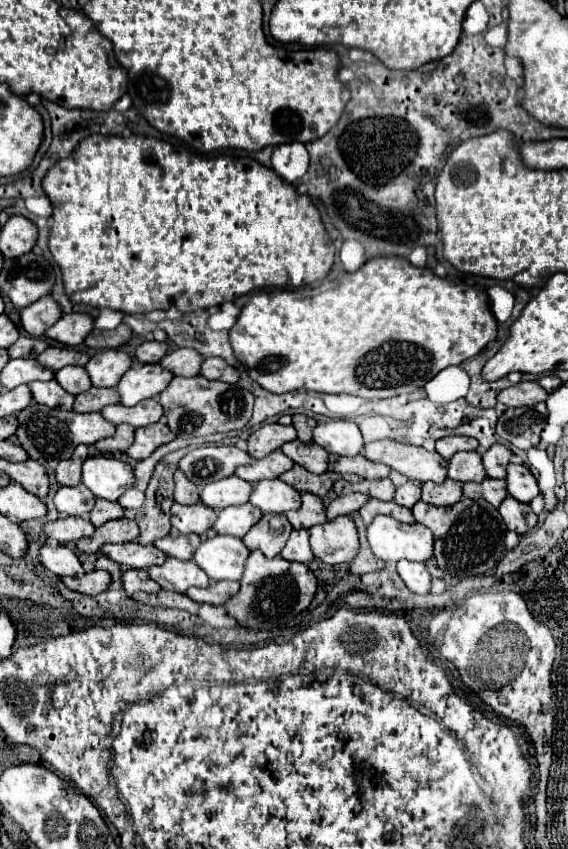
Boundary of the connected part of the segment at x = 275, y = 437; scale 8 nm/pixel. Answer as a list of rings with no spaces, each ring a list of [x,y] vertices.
[[[278,423],[262,425],[248,437],[248,453],[254,459],[262,459],[264,455],[280,449],[280,445],[294,441],[294,439],[296,439],[296,431],[292,425],[288,427],[278,425]]]

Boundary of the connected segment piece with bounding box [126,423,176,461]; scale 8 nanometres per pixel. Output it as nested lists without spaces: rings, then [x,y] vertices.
[[[154,423],[154,425],[148,425],[148,427],[142,427],[142,429],[136,429],[134,433],[134,443],[130,445],[130,449],[126,449],[126,455],[134,461],[140,461],[140,459],[146,459],[150,457],[150,453],[172,441],[176,435],[164,425],[164,423]]]

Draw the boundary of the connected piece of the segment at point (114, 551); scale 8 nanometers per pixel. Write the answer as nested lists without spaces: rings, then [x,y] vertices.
[[[136,541],[118,543],[118,545],[102,545],[100,553],[112,559],[114,563],[122,567],[132,567],[132,569],[148,569],[150,565],[162,565],[166,559],[166,555],[154,545],[144,547]]]

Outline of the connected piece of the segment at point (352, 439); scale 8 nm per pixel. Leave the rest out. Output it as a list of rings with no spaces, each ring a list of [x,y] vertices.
[[[328,421],[314,427],[314,441],[334,455],[358,455],[364,445],[362,433],[354,421]]]

